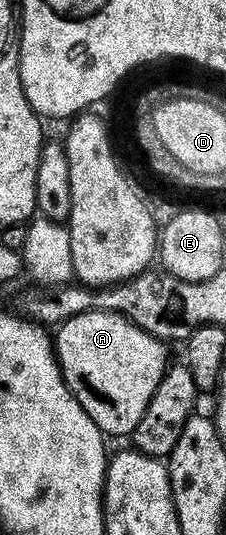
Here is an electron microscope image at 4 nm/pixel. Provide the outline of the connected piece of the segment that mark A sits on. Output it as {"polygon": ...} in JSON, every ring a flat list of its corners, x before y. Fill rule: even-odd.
{"polygon":[[93,309,70,317,57,326,53,334,54,356,58,358,58,370,62,372,62,381,68,391,88,411,92,423,104,435,114,437,133,434,136,423,144,415,152,395,159,386,160,379,166,373,168,359,167,344,153,337,148,331,136,327,127,317,119,313,109,313]]}

